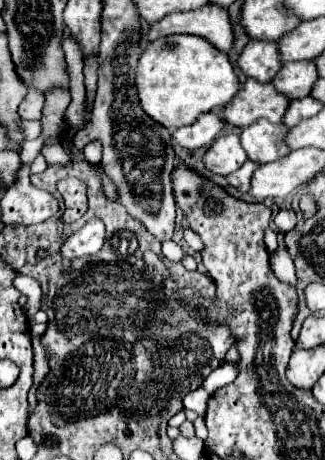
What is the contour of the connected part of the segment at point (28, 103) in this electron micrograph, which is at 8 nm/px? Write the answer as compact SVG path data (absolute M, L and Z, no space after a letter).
M29 90L29 94L23 98L23 106L19 106L19 116L25 120L41 116L43 102L45 102L45 98L37 90Z

